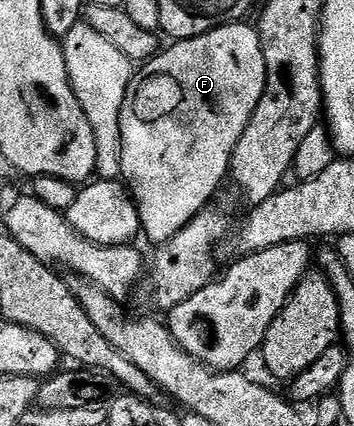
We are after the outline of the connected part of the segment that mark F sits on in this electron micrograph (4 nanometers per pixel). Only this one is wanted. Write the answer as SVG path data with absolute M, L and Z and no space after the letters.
M244 21L233 22L229 26L220 26L206 34L200 34L194 38L182 38L172 43L170 50L162 49L150 62L144 63L134 73L131 84L127 88L127 96L123 100L121 109L121 139L123 140L123 164L121 165L121 178L123 179L132 199L139 212L141 221L141 234L149 237L156 244L170 242L183 227L189 225L189 221L196 214L201 213L210 205L213 193L221 186L221 181L230 177L229 165L235 152L235 144L243 136L259 100L265 94L265 81L267 80L267 68L263 64L263 44L261 35L252 25Z

